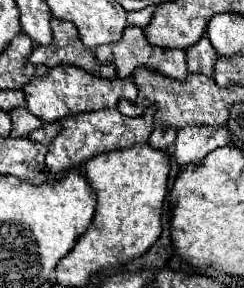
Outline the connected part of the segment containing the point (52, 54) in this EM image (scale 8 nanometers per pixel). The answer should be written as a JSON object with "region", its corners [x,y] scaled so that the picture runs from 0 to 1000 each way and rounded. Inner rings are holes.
{"region":[[[213,66],[213,108],[221,108],[213,156],[139,163],[131,191],[115,198],[131,226],[180,226],[197,240],[230,226],[303,226],[393,267],[426,267],[426,274],[475,267],[475,240],[459,226],[393,219],[385,177],[336,156],[303,80]]]}

